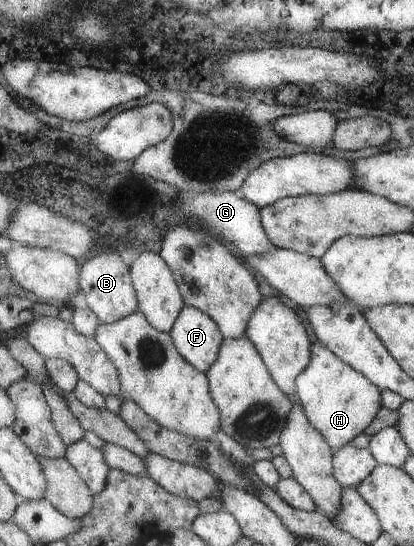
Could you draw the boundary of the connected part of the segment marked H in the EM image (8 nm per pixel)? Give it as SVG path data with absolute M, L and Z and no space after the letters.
M316 341L309 347L309 363L295 377L294 399L302 408L308 423L322 436L326 445L335 450L345 446L362 433L382 407L380 390L364 375L357 373Z

